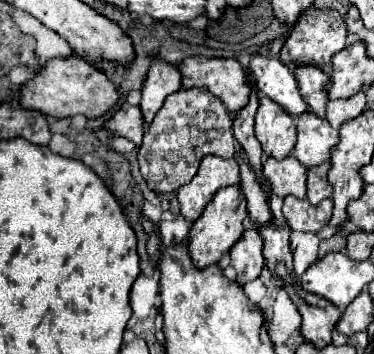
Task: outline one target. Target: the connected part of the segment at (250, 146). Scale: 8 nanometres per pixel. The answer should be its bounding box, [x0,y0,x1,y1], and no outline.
[234,86,262,178]

